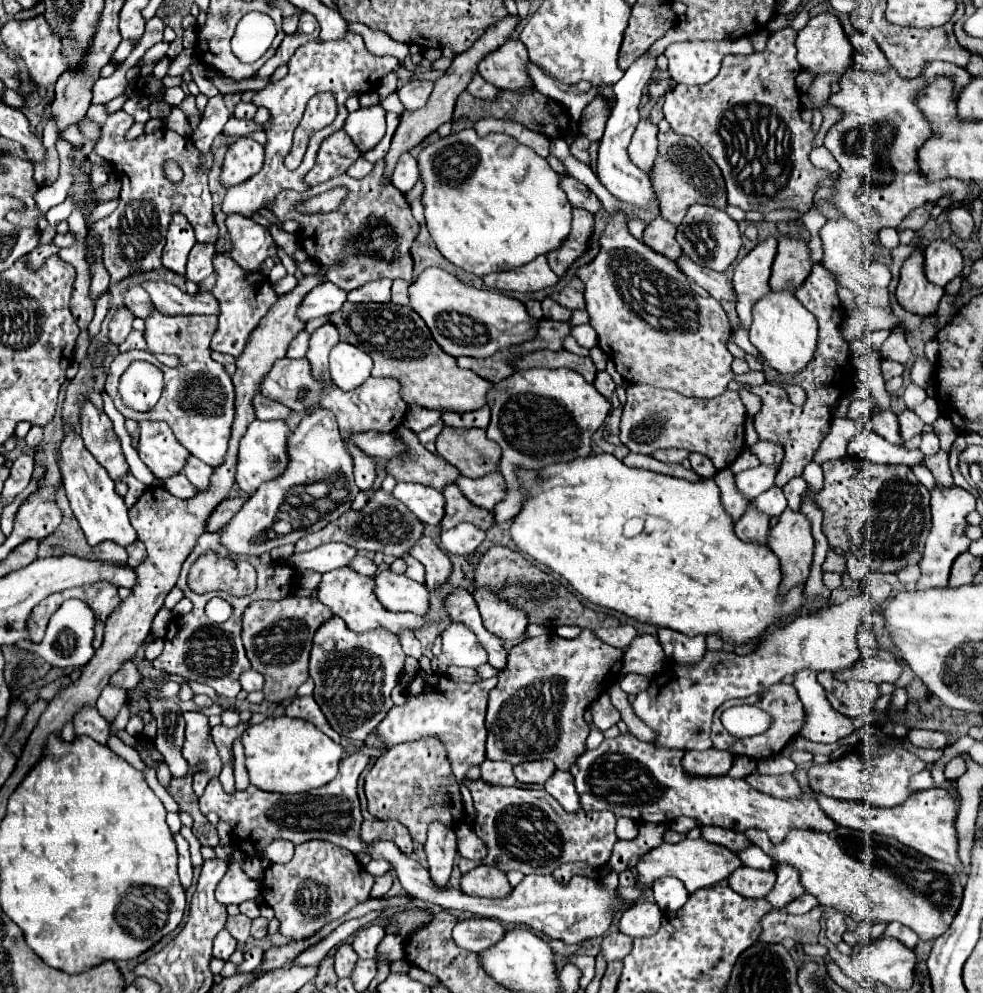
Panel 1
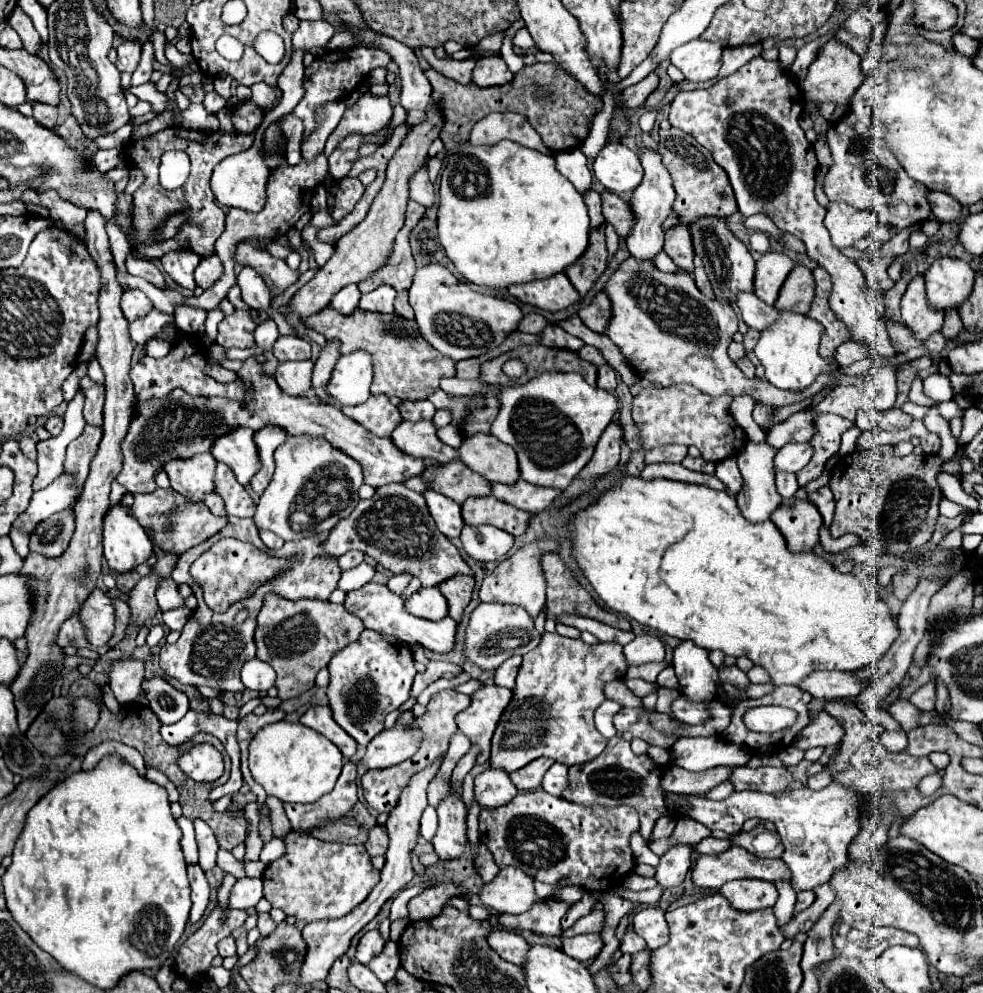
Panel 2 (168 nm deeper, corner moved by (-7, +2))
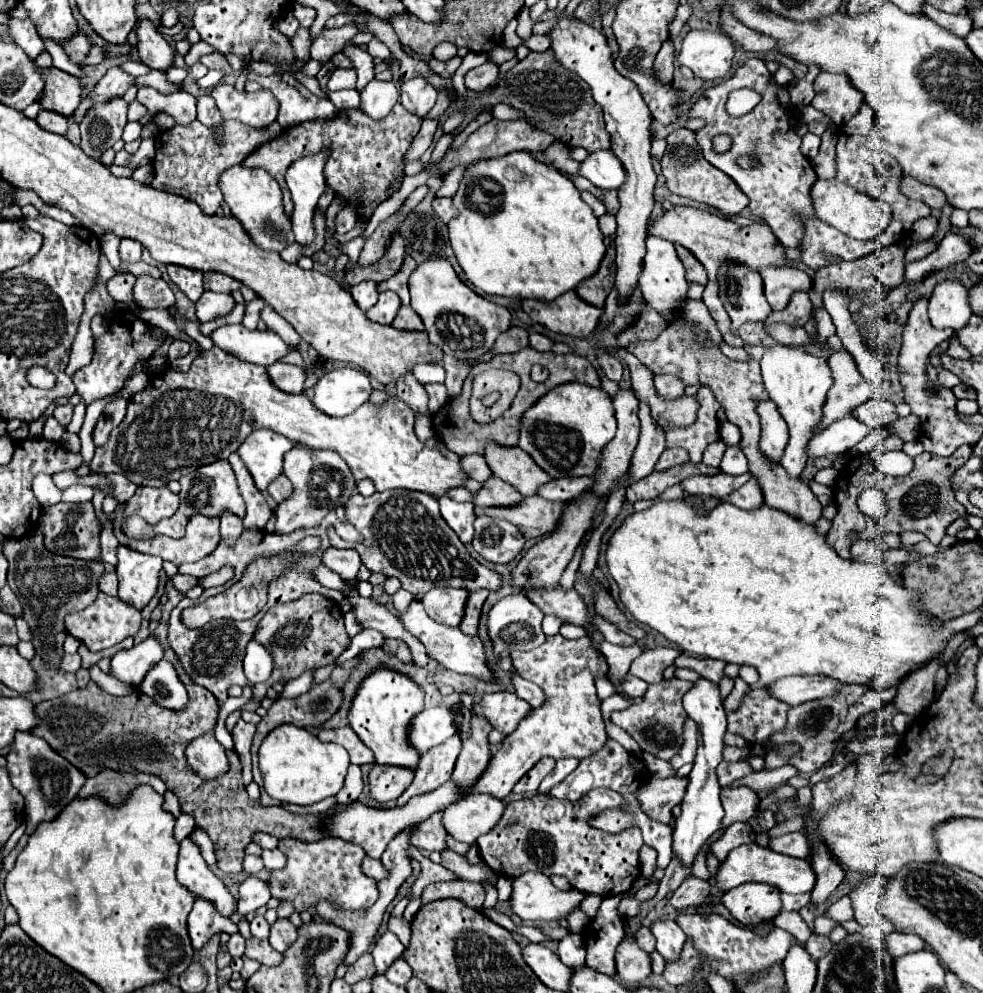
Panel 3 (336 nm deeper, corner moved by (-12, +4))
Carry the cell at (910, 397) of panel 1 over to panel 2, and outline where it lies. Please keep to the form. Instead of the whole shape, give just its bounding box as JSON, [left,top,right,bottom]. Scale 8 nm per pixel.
[923,373,953,403]

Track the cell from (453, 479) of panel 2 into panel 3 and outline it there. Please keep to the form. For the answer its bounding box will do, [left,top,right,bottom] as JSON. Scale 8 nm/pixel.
[474,477,522,507]

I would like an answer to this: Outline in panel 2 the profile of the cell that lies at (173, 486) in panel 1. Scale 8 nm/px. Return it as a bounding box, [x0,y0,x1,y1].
[203,493,225,515]

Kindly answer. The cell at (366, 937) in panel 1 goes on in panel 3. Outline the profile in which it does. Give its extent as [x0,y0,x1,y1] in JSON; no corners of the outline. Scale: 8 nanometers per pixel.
[372,931,406,975]

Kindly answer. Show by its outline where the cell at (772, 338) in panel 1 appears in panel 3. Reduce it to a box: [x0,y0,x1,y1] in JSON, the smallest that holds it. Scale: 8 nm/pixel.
[760,345,832,477]

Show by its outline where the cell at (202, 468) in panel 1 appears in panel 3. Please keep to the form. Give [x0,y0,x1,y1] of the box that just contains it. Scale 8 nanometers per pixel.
[228,453,272,531]

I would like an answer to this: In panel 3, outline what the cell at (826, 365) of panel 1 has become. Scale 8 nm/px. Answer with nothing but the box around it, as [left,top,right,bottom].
[816,309,834,343]

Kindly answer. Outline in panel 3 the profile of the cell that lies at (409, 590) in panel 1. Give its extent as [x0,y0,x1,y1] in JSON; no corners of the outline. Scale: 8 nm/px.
[422,587,468,627]

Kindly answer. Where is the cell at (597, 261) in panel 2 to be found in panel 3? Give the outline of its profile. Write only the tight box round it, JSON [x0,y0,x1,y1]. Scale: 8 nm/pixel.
[576,241,616,307]

